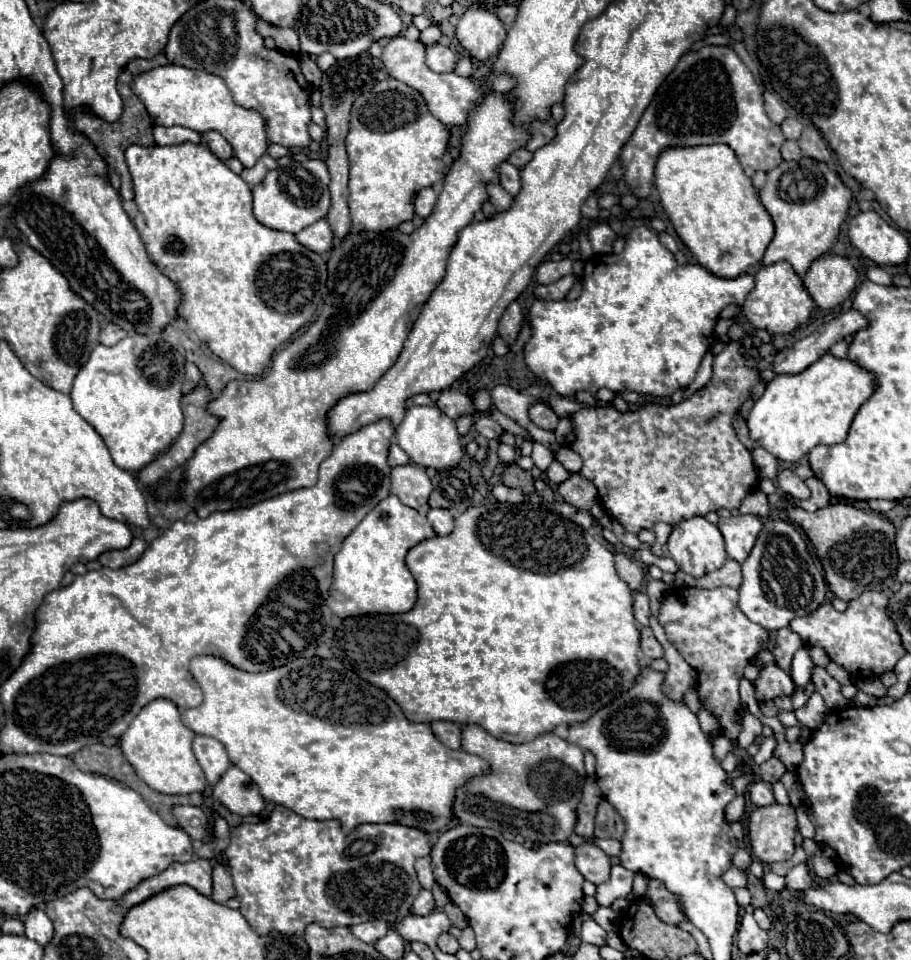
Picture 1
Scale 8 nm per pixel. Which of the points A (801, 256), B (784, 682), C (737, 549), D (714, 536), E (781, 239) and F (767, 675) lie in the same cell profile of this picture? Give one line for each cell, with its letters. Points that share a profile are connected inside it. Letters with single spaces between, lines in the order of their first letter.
A E
B F
C
D

